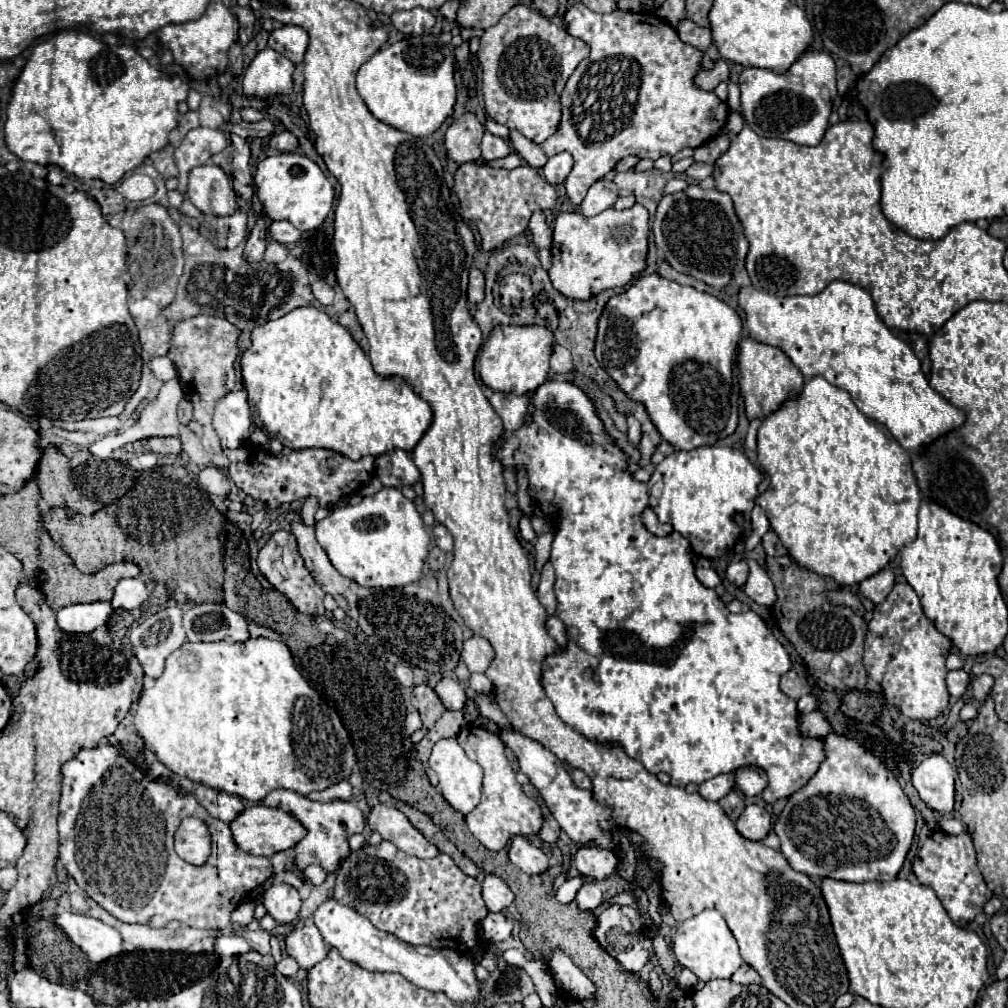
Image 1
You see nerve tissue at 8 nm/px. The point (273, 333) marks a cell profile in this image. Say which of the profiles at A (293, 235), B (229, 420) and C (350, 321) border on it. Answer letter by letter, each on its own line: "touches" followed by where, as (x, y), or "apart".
A: apart
B: touches (248, 404)
C: touches (351, 334)

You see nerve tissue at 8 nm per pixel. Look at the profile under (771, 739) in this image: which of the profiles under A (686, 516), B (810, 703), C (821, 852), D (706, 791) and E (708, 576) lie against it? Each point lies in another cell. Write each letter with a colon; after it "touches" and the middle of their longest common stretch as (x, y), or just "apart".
A: touches (686, 539)
B: touches (797, 708)
C: touches (813, 775)
D: touches (715, 776)
E: touches (701, 582)

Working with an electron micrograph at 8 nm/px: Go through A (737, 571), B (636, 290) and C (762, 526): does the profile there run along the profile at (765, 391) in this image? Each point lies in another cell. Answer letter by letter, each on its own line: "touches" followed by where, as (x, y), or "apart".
A: apart
B: touches (736, 352)
C: apart

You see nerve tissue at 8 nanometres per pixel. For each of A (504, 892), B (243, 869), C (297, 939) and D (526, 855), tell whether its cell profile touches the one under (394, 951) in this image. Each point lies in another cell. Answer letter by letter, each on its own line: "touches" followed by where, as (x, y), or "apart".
A: apart
B: apart
C: touches (320, 933)
D: apart

